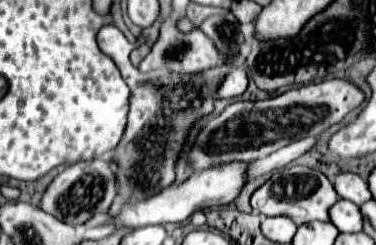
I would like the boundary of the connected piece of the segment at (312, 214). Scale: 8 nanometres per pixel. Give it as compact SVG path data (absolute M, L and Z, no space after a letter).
M284 167L274 171L272 177L254 191L252 209L258 209L258 213L266 217L286 215L294 219L296 225L306 225L312 221L330 221L328 211L338 199L340 197L334 185L328 181L328 177L322 171L310 167Z

